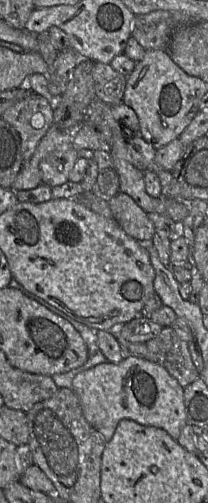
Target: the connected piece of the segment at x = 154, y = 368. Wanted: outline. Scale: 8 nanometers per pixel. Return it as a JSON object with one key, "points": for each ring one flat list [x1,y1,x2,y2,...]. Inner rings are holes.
{"points":[[127,357,120,363,98,364,78,373,73,378,72,390,79,399,85,419,106,442,111,440,123,419,161,428,175,441,187,424,184,388,164,367,147,359]]}

